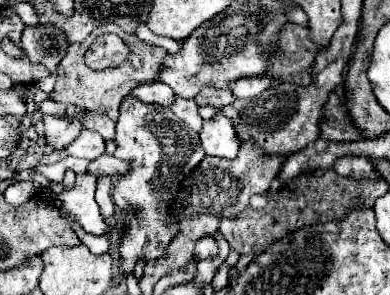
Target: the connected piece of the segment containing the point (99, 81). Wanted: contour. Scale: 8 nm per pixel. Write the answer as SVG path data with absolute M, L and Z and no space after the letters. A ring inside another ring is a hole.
M100 24L82 44L80 42L74 42L68 46L66 50L66 56L62 58L60 66L58 66L58 78L56 78L56 88L52 92L54 100L58 102L64 102L64 104L72 104L76 108L80 108L82 112L102 112L106 114L110 120L118 120L118 106L120 106L120 100L132 92L132 88L136 88L138 84L146 84L146 82L152 82L152 80L158 80L160 76L160 70L164 66L164 60L166 60L168 52L160 46L150 46L150 44L144 44L142 40L138 40L134 34L126 34L126 32L120 32L116 24ZM106 32L114 32L118 34L132 50L128 62L120 64L118 68L112 68L112 70L106 70L106 72L96 72L92 68L88 68L84 64L84 54L86 54L86 48L92 44L92 38L100 36L100 34L106 34Z

